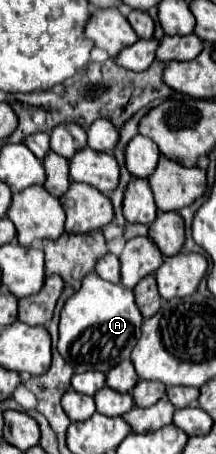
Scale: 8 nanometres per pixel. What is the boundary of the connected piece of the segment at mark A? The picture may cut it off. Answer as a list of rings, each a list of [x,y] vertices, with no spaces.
[[[90,272],[82,280],[80,290],[76,290],[64,302],[60,314],[58,352],[74,368],[74,372],[100,370],[106,374],[112,366],[116,366],[124,358],[130,358],[140,338],[142,320],[144,318],[134,302],[132,290],[120,284],[110,284],[98,274]]]

